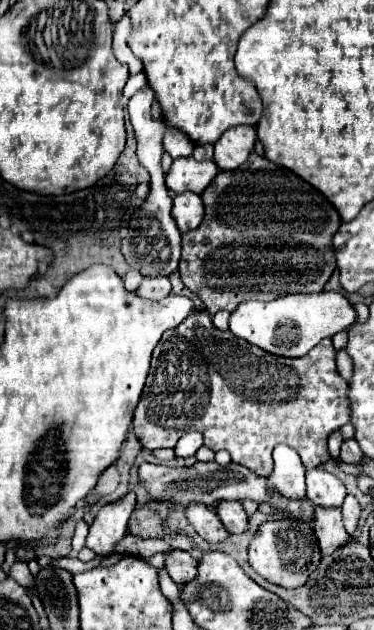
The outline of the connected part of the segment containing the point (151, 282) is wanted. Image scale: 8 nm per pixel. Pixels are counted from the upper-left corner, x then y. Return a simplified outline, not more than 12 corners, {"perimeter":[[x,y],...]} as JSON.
{"perimeter":[[143,277],[137,293],[163,299],[171,293],[167,277]]}

